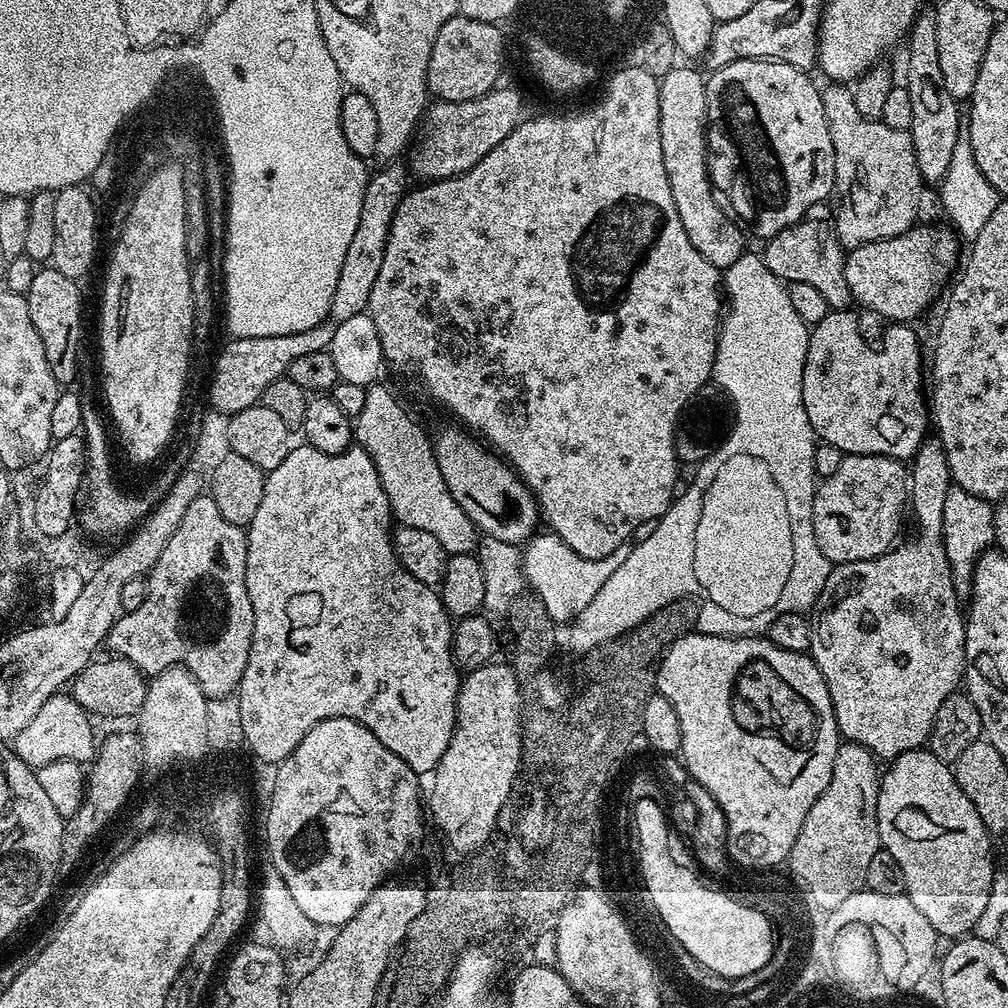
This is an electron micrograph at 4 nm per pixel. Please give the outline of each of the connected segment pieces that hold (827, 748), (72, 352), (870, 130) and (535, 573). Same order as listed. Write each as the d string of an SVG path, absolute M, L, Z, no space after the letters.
M695 630L686 633L682 638L678 638L671 646L661 660L661 669L658 673L655 691L659 695L666 698L666 702L670 702L670 706L674 706L674 714L678 714L678 726L682 730L682 742L680 743L679 755L684 756L683 767L686 769L689 777L693 781L697 780L699 787L709 792L716 800L721 811L724 812L725 822L727 824L727 855L730 857L731 863L734 865L741 864L744 868L772 868L775 864L783 865L788 859L790 850L794 846L794 838L798 838L798 830L802 830L802 822L806 822L806 814L810 814L810 806L814 806L814 802L818 802L818 798L822 794L822 790L826 790L826 786L830 782L830 774L834 770L834 758L838 754L842 743L842 737L836 719L834 718L834 706L830 702L830 690L826 690L826 678L822 678L822 670L818 670L818 666L812 660L808 652L791 652L790 650L782 650L778 646L774 646L763 635L753 634L751 636L715 636L714 634L706 634L705 632Z
M44 266L37 271L27 292L30 322L34 322L38 338L42 338L50 374L62 386L71 385L68 383L75 378L80 364L80 286L56 268Z
M832 82L821 91L820 97L822 98L822 106L826 114L826 122L828 123L828 133L830 134L830 142L834 146L834 162L836 163L836 187L835 191L840 192L840 196L844 199L844 204L848 208L840 208L836 212L836 220L834 219L834 231L836 237L840 239L840 246L845 250L851 250L869 244L870 242L878 242L886 238L894 238L901 236L904 232L909 232L911 228L917 223L916 211L920 208L920 187L925 187L926 181L921 178L920 171L918 170L918 162L916 161L916 154L914 152L914 142L912 141L911 131L903 132L902 130L894 130L890 126L886 126L883 120L871 120L869 116L864 116L858 112L858 106L854 104L852 97L852 88L845 86L840 82Z
M555 534L540 535L527 541L523 549L524 578L527 587L540 596L547 619L557 620L560 626L575 620L576 615L586 610L586 606L590 606L594 594L602 590L602 585L610 578L610 574L614 574L614 570L618 570L618 566L622 566L622 562L630 558L633 550L633 545L627 543L618 546L614 554L606 554L597 560L587 560L574 554L574 550L570 550L570 546L566 546L566 542L559 540Z

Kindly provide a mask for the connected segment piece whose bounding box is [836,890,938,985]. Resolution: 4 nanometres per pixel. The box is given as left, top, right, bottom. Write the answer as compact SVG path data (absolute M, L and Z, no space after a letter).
M861 890L850 894L850 898L836 908L836 924L848 924L848 920L864 920L864 924L872 928L872 936L876 936L876 952L880 952L880 968L884 968L884 976L888 976L892 984L919 985L931 968L933 971L938 960L936 931L904 892L878 894Z

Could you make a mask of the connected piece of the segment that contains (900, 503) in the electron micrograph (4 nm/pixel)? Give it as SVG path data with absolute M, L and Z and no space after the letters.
M845 455L834 474L819 481L820 489L810 500L810 515L816 544L833 565L869 560L889 551L897 543L896 531L900 528L900 511L906 508L906 468L893 456Z

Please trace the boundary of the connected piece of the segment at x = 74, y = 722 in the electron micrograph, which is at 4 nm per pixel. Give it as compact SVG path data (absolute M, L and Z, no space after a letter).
M54 695L15 736L12 741L13 751L34 770L60 760L89 763L95 759L98 750L98 738L94 736L90 720L89 713L71 695Z

